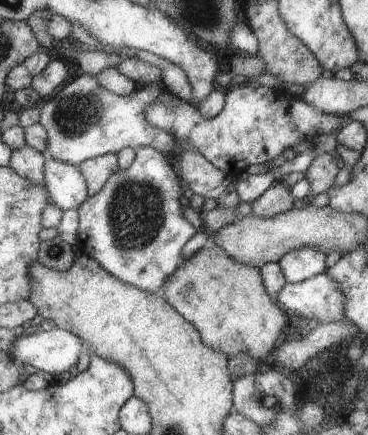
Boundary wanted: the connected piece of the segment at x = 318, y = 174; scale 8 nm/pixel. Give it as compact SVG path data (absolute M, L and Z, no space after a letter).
M320 152L312 165L305 171L305 178L308 180L314 196L328 191L334 186L334 179L338 175L341 165L341 162L330 155L330 152Z

